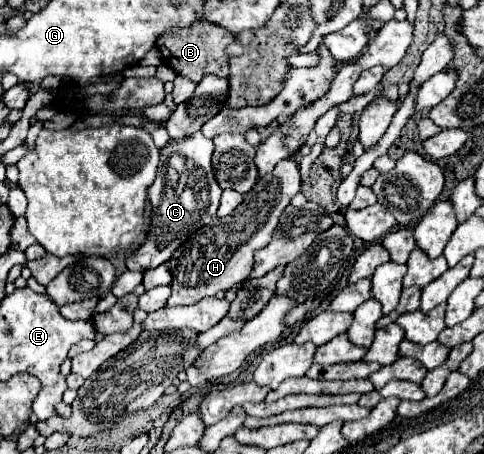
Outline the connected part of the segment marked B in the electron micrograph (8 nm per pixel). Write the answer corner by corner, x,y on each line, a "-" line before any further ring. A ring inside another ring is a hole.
201,18
201,22
193,22
193,26
169,30
169,34
157,38
155,46
167,66
171,66
177,74
187,76
195,84
199,84
205,74
229,78
229,56
225,54
225,50
233,40
235,36
229,34
229,30
225,30
223,26
213,26
213,22
205,22
205,18

